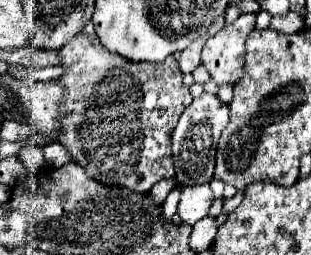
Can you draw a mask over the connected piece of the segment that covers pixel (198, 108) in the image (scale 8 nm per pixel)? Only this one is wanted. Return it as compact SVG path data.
M203 92L199 98L193 98L193 102L181 114L179 124L173 132L173 162L175 162L177 184L193 186L213 180L217 140L227 124L229 124L229 106L223 104L217 94Z

